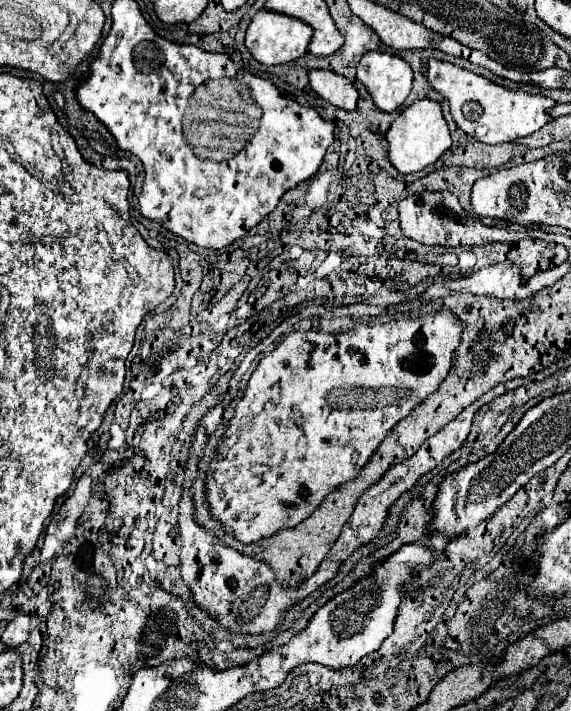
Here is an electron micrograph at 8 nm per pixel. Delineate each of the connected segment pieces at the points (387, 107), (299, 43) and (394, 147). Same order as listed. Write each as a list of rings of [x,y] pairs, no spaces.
[[[369,51],[357,65],[357,79],[367,87],[381,111],[395,111],[411,91],[413,71],[397,55]]]
[[[261,9],[247,27],[245,47],[249,49],[249,53],[253,55],[255,61],[259,61],[263,65],[281,65],[281,63],[295,61],[297,57],[303,57],[307,53],[311,35],[313,35],[313,29],[309,29],[309,25],[305,25],[303,21]]]
[[[433,99],[413,101],[391,123],[387,131],[387,141],[389,141],[389,161],[395,165],[399,173],[415,173],[427,165],[433,165],[451,147],[451,135],[443,119],[441,105]]]

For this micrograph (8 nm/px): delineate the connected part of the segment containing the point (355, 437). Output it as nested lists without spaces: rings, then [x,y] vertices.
[[[363,302],[345,307],[302,308],[252,348],[264,350],[265,345],[275,343],[296,321],[304,318],[345,316],[360,319],[353,329],[343,329],[339,333],[293,331],[267,353],[253,371],[247,389],[227,423],[227,433],[217,445],[217,455],[209,465],[205,479],[207,503],[215,521],[221,523],[225,531],[231,531],[237,541],[255,543],[305,521],[333,489],[353,481],[393,427],[445,381],[453,367],[453,359],[457,357],[455,351],[461,343],[465,323],[449,309],[419,317],[399,317],[389,323],[369,323],[386,313],[384,308]]]

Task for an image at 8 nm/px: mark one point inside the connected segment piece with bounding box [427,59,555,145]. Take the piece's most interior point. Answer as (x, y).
(494, 114)

